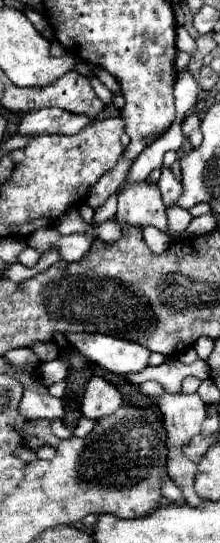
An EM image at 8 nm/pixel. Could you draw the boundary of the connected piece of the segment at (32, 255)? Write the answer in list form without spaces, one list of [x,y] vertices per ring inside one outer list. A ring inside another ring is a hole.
[[[26,247],[26,249],[20,253],[18,261],[20,261],[22,265],[34,267],[34,265],[40,261],[40,257],[42,257],[42,253],[40,253],[40,251],[36,251],[36,249],[32,249],[32,247]]]

